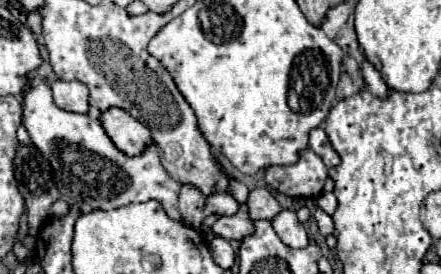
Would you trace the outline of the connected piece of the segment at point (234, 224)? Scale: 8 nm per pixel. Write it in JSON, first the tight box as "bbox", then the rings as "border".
{"bbox":[212,204,254,240],"border":[[[240,204],[238,212],[232,216],[222,216],[212,230],[226,238],[226,240],[244,240],[244,236],[250,236],[254,232],[254,220],[248,216],[248,206]]]}

